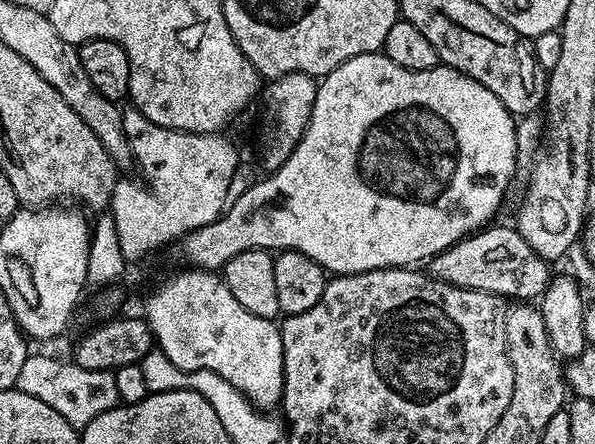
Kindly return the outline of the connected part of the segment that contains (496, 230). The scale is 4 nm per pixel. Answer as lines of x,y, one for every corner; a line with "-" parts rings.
512,225
492,226
482,228
454,246
448,246
442,254
436,254
430,263
436,281
464,290
482,290
485,294
506,294
513,298
509,300
533,300
533,297
541,296
551,279
550,263
529,247
520,230

